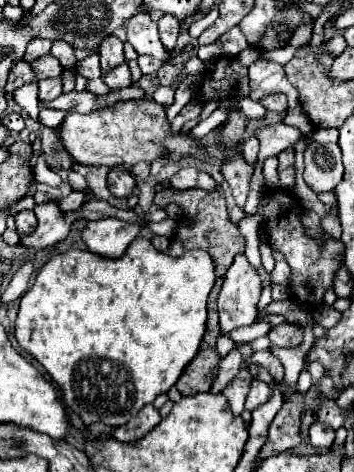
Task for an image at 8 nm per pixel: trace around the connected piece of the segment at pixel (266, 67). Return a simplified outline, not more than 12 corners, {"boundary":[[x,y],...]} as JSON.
{"boundary":[[258,57],[248,67],[250,97],[284,93],[289,110],[299,93],[288,83],[284,65]]}

